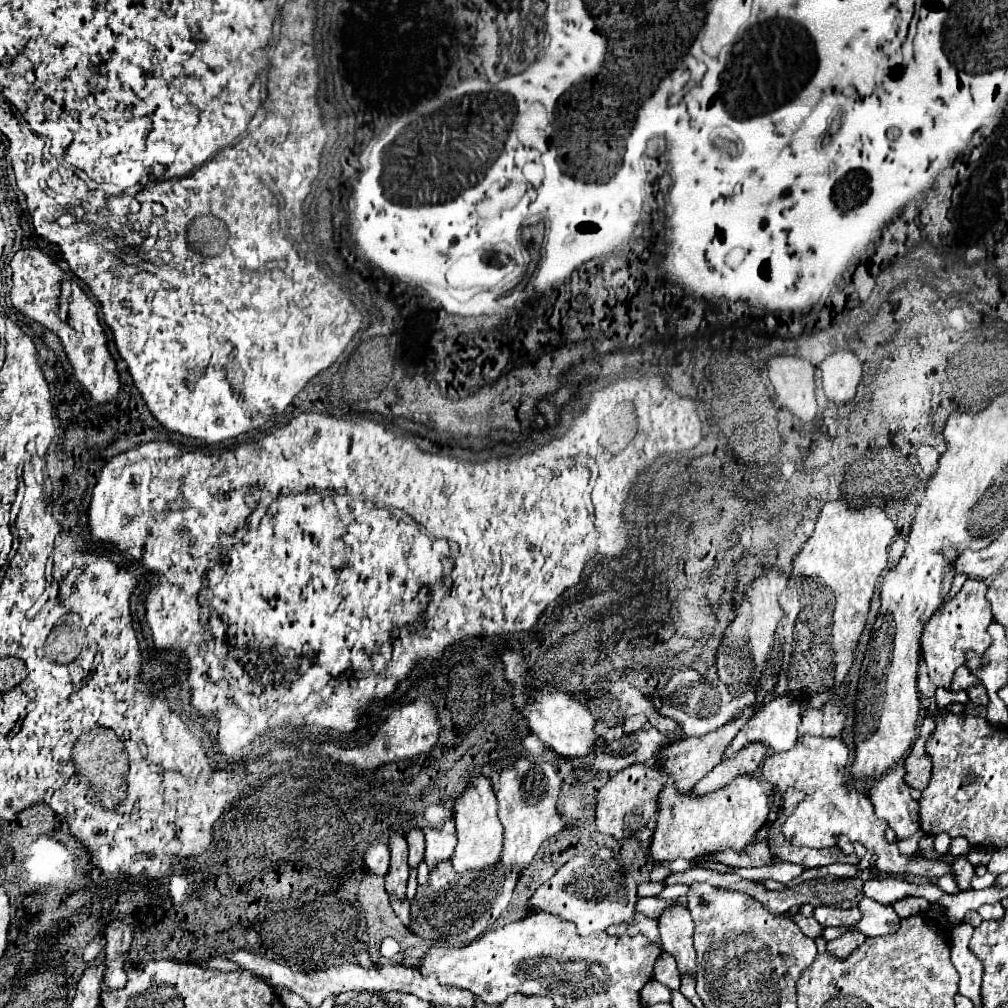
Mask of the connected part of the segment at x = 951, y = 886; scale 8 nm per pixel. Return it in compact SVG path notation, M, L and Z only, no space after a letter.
M945 875L939 879L932 880L932 884L937 885L940 889L942 889L947 894L956 894L959 892L957 884L955 883L953 877L951 875Z

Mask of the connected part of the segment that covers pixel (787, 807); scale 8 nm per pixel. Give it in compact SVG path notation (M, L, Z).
M786 789L784 797L782 797L782 805L784 806L785 816L792 815L796 805L804 799L804 793L796 789Z

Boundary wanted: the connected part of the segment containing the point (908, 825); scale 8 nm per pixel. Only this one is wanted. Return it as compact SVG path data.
M896 765L888 777L880 777L870 787L870 799L878 817L896 831L898 839L906 839L920 829L918 801L910 797L910 787L904 783L904 775L904 765Z

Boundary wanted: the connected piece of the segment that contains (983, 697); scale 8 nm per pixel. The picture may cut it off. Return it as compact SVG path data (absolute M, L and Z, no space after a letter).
M974 685L974 687L966 689L966 693L974 705L984 705L984 707L988 705L988 695L986 695L986 689L982 685Z

